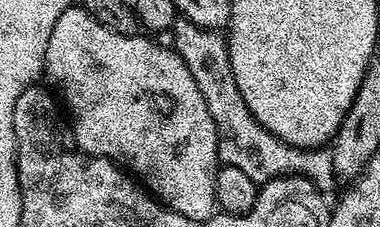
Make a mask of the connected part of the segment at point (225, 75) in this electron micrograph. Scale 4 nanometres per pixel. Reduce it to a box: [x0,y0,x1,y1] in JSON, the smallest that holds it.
[170,16,337,192]

